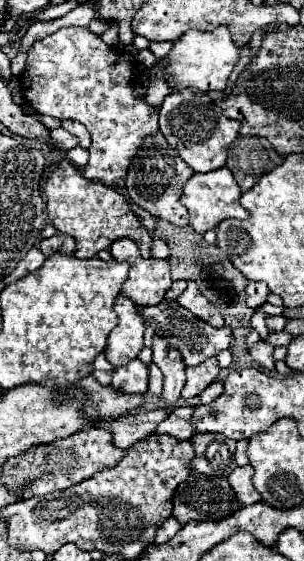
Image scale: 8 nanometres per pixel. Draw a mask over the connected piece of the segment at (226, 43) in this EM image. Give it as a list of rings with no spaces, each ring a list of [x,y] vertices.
[[[219,26],[211,32],[201,30],[189,30],[181,40],[175,42],[173,50],[169,52],[169,66],[167,66],[167,82],[169,78],[175,80],[175,86],[179,88],[193,88],[193,92],[207,92],[207,90],[225,90],[227,80],[235,68],[235,64],[241,60],[241,46],[233,42],[233,34],[227,26]]]

